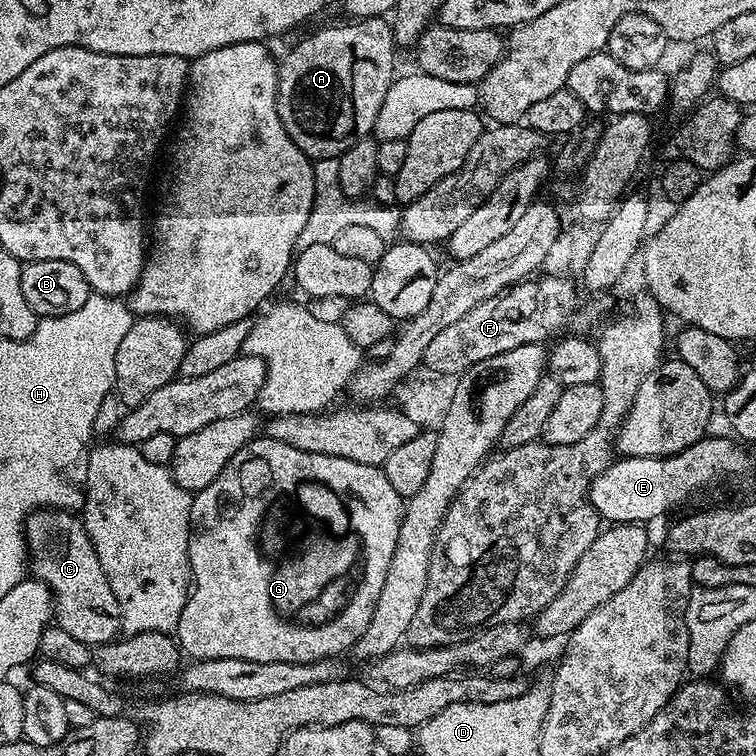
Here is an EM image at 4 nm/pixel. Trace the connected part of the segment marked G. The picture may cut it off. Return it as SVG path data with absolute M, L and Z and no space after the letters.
M261 435L246 446L242 446L242 450L238 450L238 454L234 454L234 458L230 458L230 462L226 462L222 474L218 474L218 478L214 478L214 482L210 482L210 486L206 486L192 497L192 531L188 537L188 561L192 567L192 587L186 606L182 610L182 618L178 618L178 626L174 633L179 647L185 653L188 651L192 655L193 661L213 660L214 658L246 658L250 662L302 662L309 664L315 660L327 660L347 653L358 642L358 638L362 638L362 630L366 630L366 626L370 626L370 617L374 614L374 602L378 602L378 594L382 594L382 582L386 582L386 569L390 566L390 558L394 558L394 546L398 542L398 526L401 518L404 517L404 505L405 501L398 494L398 490L394 490L394 486L390 486L390 480L386 478L383 467L354 462L350 458L334 458L330 454L310 454L306 450L286 446L286 442L271 440L266 435Z

